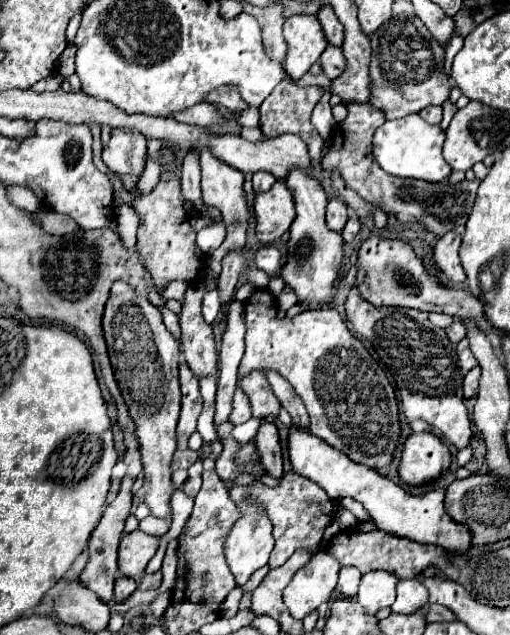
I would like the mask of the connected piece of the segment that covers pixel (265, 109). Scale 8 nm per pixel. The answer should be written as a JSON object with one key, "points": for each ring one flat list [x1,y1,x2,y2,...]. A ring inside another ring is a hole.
{"points":[[281,79,281,83,273,89,273,93,259,105,259,127,261,127,263,135,277,137,281,133,295,133,307,143,311,159,319,159,325,141,321,139,319,133,315,135,315,129,313,129,309,117,311,117,315,103,319,103,319,99,323,97,323,93,325,93,323,87,301,87,301,85,293,83,291,79],[307,123,309,123,309,129,307,129]]}

